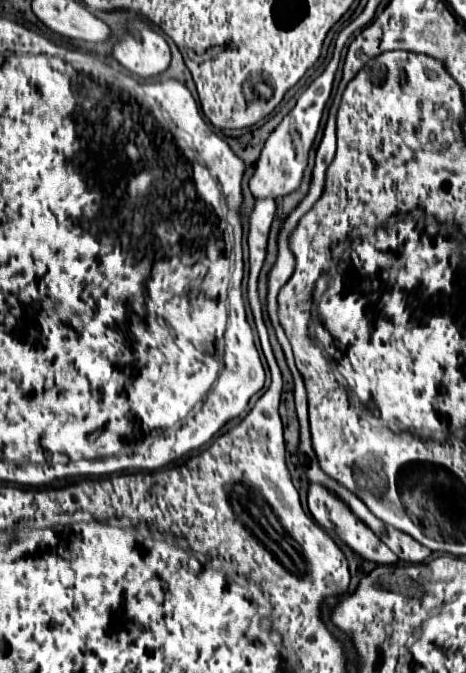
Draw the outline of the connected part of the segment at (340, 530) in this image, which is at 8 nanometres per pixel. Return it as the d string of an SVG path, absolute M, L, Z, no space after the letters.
M311 483L309 485L309 511L311 511L311 515L315 517L315 521L323 527L323 529L327 529L327 531L335 531L335 535L339 537L339 539L343 539L357 555L361 555L363 559L367 559L367 561L375 561L375 563L387 563L387 565L393 565L393 563L397 563L397 557L395 557L395 553L333 493L333 491L329 491L327 487L323 487L323 485L319 485L319 483Z

